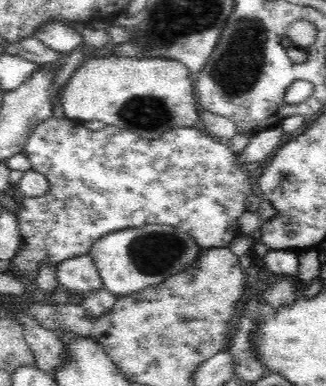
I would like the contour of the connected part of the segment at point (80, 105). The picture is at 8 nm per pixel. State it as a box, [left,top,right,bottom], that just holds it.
[59,55,199,139]

